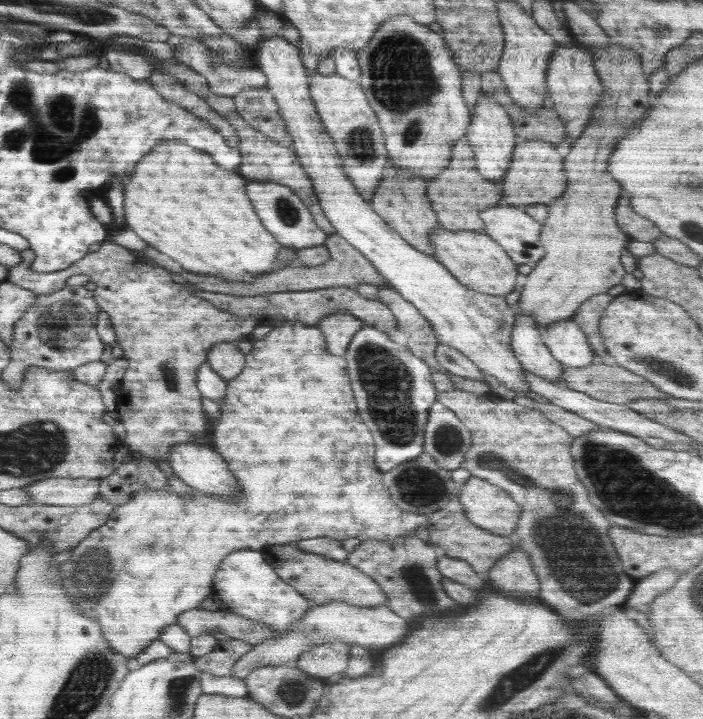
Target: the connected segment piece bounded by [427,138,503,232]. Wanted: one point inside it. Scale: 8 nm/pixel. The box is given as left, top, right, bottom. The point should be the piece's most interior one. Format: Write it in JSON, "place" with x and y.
{"place":[457,195]}

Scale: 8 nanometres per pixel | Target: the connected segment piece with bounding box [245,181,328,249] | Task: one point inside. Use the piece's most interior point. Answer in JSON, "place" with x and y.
{"place":[282,213]}

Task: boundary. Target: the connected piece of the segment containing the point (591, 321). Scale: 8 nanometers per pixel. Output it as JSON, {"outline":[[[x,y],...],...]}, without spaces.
{"outline":[[[607,292],[591,296],[578,307],[578,310],[570,318],[580,327],[580,330],[584,331],[588,337],[588,345],[597,358],[607,354],[599,326],[602,313],[607,309],[612,299],[613,296]]]}

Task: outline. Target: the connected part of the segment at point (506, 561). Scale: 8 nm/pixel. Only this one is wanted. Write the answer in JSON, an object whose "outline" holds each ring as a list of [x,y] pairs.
{"outline":[[[518,546],[502,556],[487,572],[492,588],[517,599],[540,601],[540,584],[528,556]]]}

